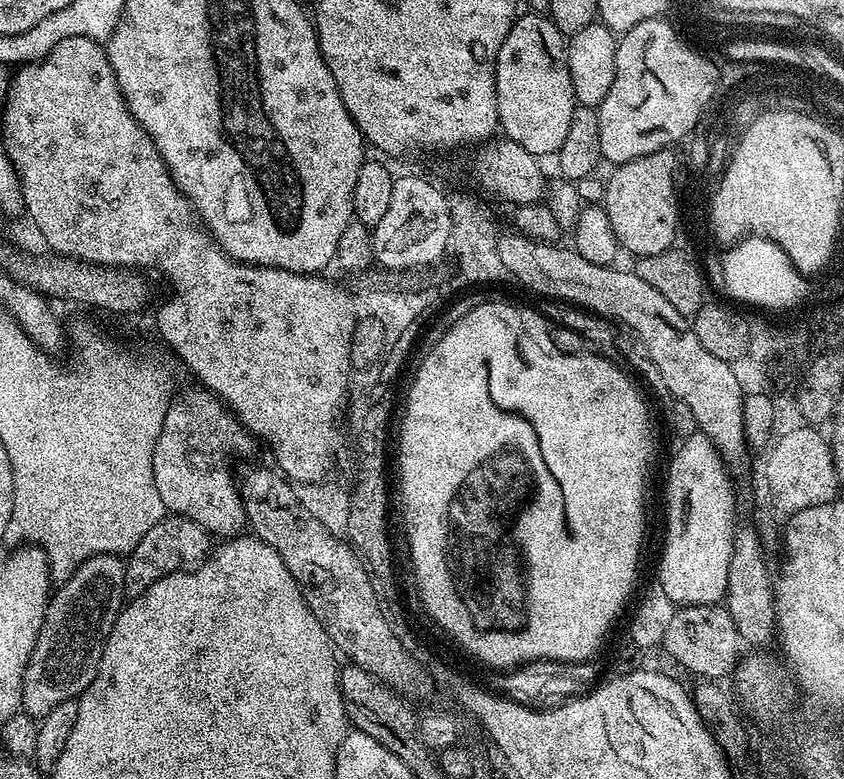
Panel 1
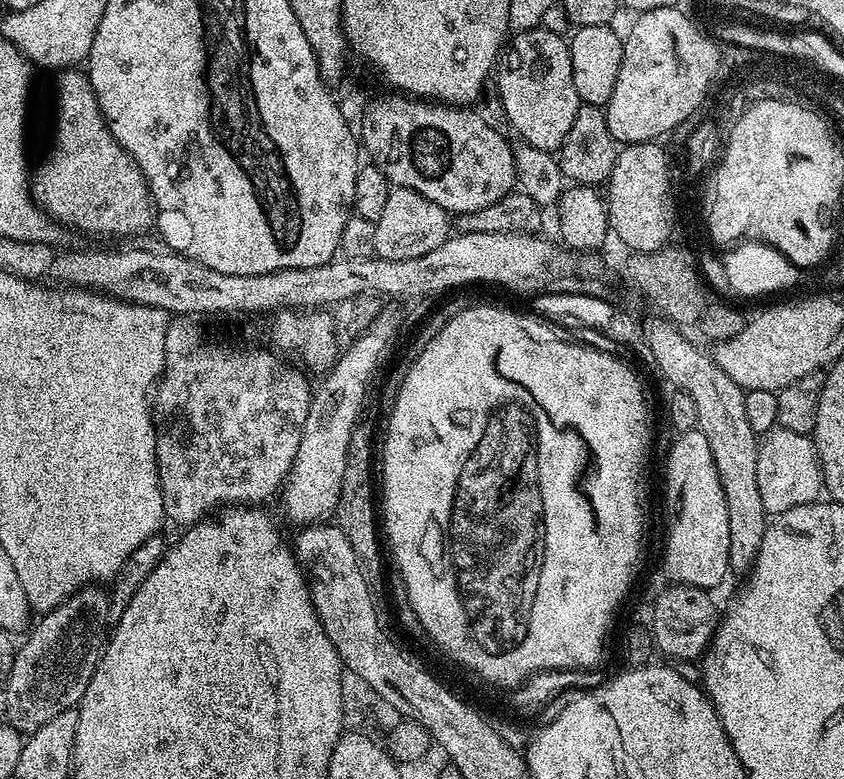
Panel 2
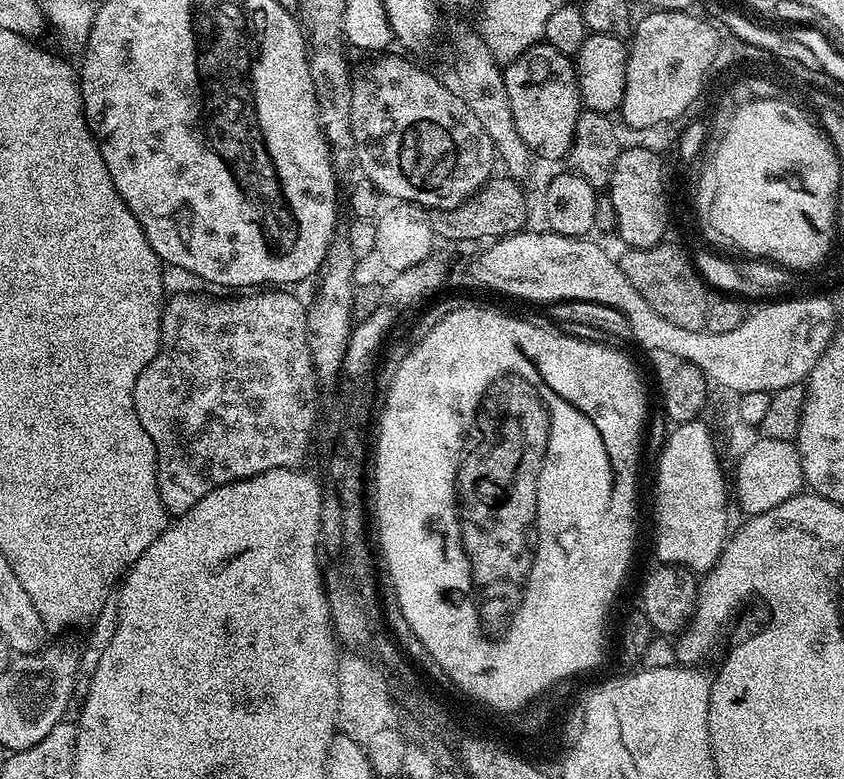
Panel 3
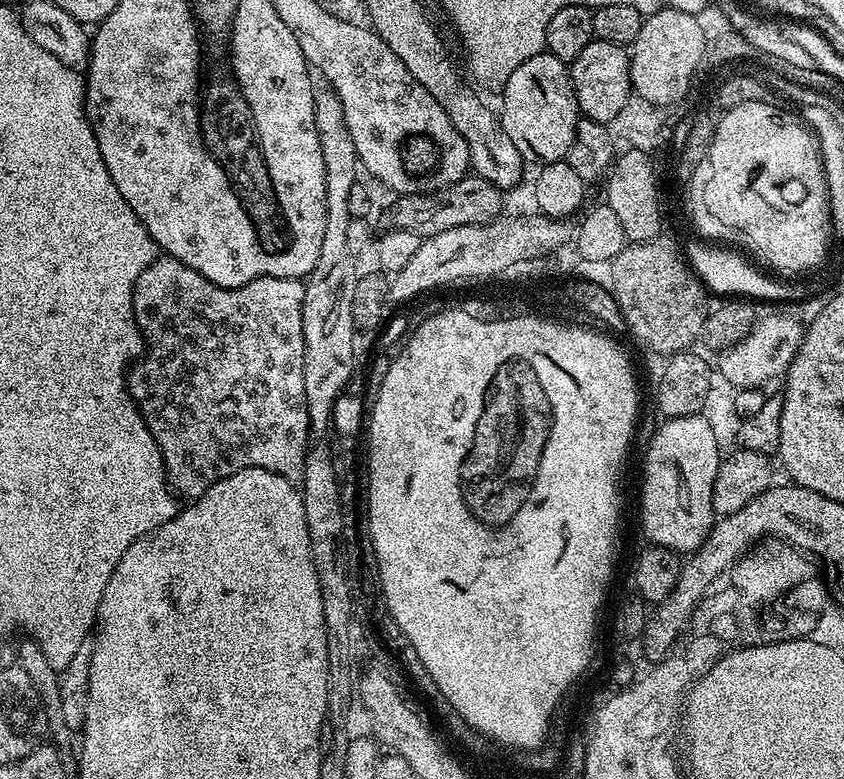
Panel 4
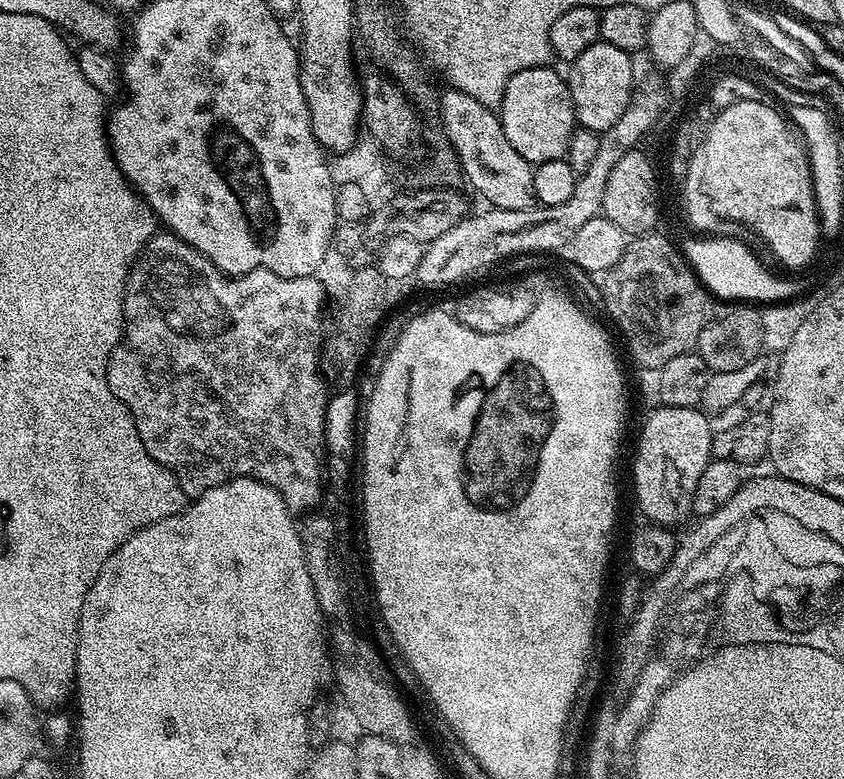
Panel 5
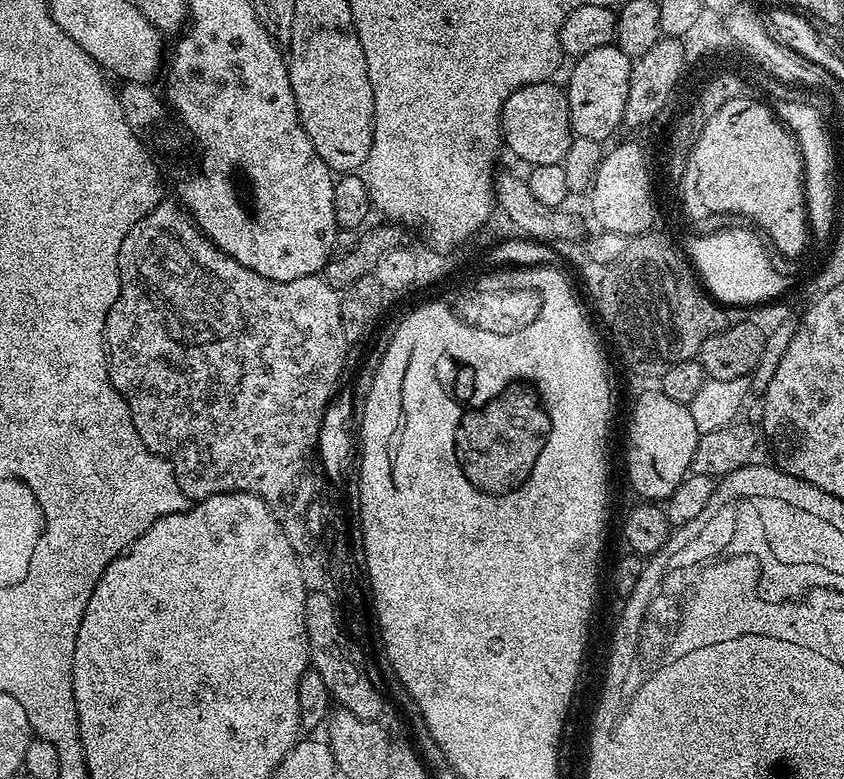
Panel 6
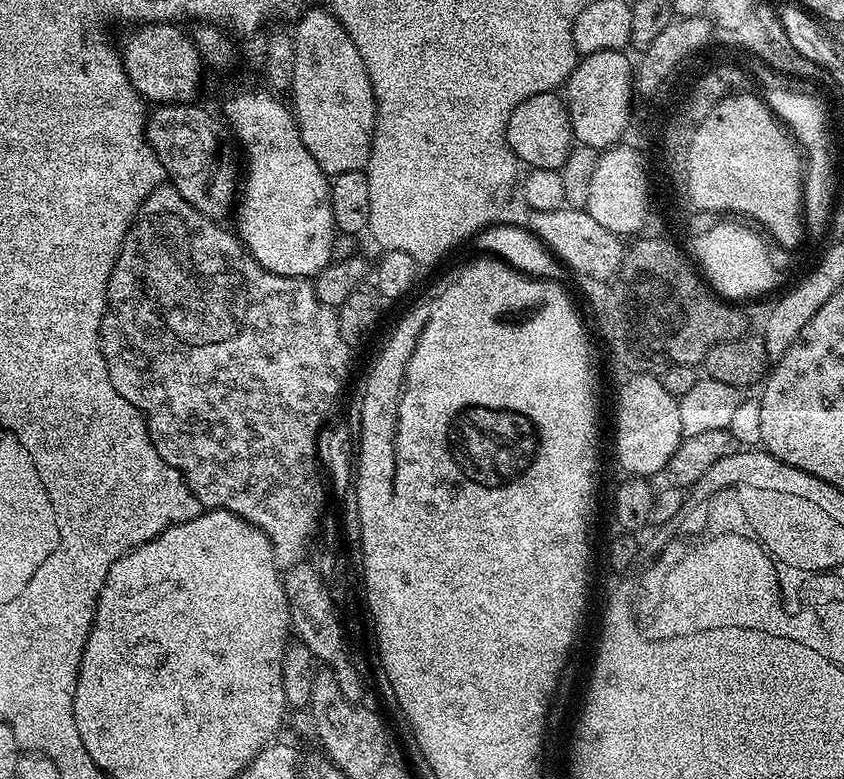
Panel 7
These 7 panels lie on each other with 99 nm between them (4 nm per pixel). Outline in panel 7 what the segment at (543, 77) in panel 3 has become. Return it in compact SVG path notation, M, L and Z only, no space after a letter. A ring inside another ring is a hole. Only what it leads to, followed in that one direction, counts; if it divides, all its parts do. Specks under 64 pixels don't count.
M556 92L534 94L534 98L526 98L526 102L522 102L522 106L514 110L514 114L510 114L508 141L510 150L521 165L542 170L559 170L566 162L574 146L574 137L568 117L568 105L558 97Z

